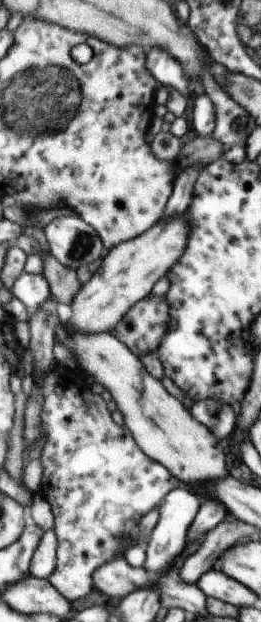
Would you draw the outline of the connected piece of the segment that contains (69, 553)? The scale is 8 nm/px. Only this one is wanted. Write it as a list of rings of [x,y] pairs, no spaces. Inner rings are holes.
[[[48,378],[44,389],[41,388],[41,393],[44,397],[40,417],[41,432],[35,446],[41,450],[40,488],[44,490],[44,498],[53,514],[51,531],[57,540],[55,570],[46,580],[61,597],[71,603],[90,592],[91,576],[96,568],[107,563],[114,556],[116,548],[123,548],[127,538],[136,532],[136,526],[144,514],[166,498],[168,492],[180,486],[180,482],[164,468],[164,465],[154,462],[142,451],[126,427],[117,426],[112,421],[100,395],[84,391],[80,392],[80,398],[54,398],[54,392],[48,390]],[[43,430],[48,431],[48,440],[44,442],[44,448],[38,446]]]

